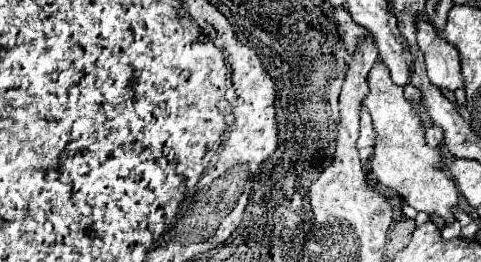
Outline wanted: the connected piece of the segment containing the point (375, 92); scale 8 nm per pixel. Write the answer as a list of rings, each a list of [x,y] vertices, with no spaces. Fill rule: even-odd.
[[[377,62],[369,72],[369,94],[363,106],[371,112],[377,132],[377,144],[373,152],[371,172],[385,188],[393,190],[413,206],[429,216],[441,216],[447,224],[455,222],[453,210],[459,208],[459,188],[453,178],[443,170],[443,156],[439,148],[431,148],[425,142],[425,120],[421,106],[415,108],[403,94],[401,86],[395,86],[389,78],[389,70],[383,62]]]

